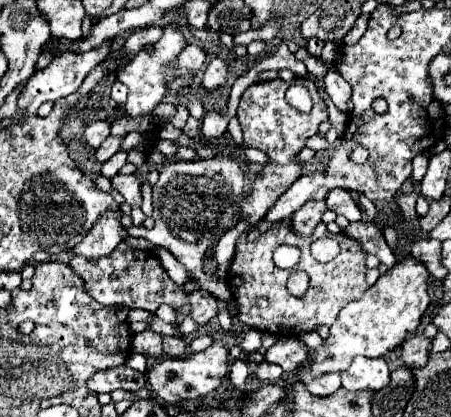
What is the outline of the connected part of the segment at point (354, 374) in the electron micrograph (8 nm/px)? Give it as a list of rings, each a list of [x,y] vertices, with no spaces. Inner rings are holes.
[[[354,358],[352,366],[342,372],[342,386],[354,390],[382,390],[390,382],[390,370],[384,358]]]

